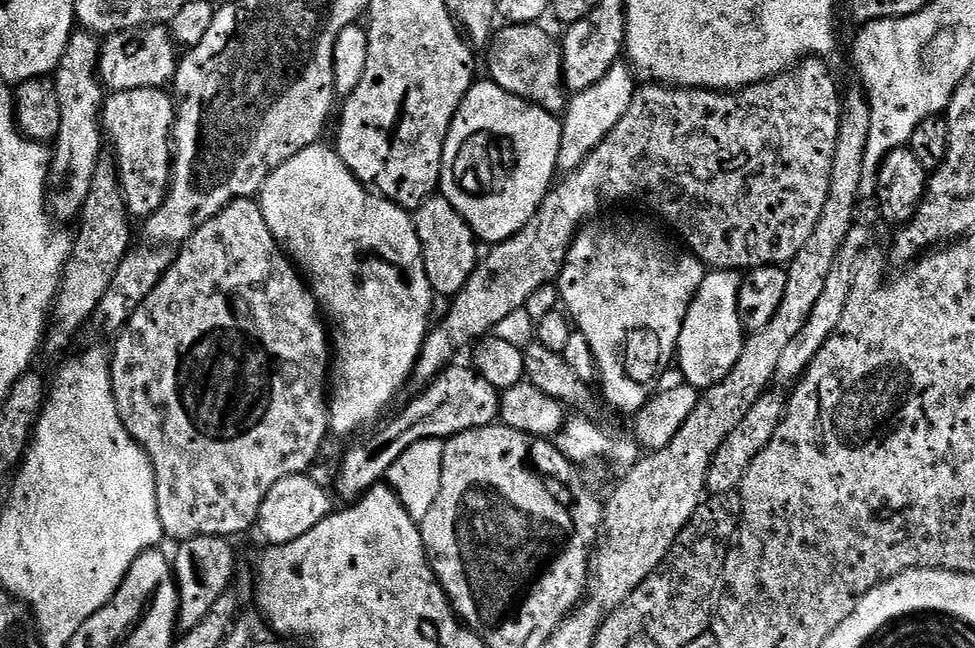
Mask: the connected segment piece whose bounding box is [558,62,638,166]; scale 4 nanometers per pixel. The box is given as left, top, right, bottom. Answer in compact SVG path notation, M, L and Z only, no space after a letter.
M618 62L607 74L597 82L581 87L577 96L571 97L570 103L563 113L562 142L558 150L558 165L579 166L587 156L618 126L622 114L630 110L630 102L638 87L637 77L633 69Z

